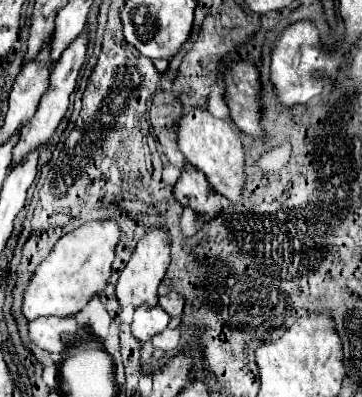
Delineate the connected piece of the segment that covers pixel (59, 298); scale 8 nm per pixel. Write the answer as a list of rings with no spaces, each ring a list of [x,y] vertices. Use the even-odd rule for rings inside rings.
[[[115,218],[85,222],[77,230],[65,234],[53,248],[53,252],[39,264],[33,274],[23,302],[23,314],[27,320],[37,316],[71,316],[81,312],[89,300],[101,294],[111,278],[115,248],[119,244],[121,228]]]

